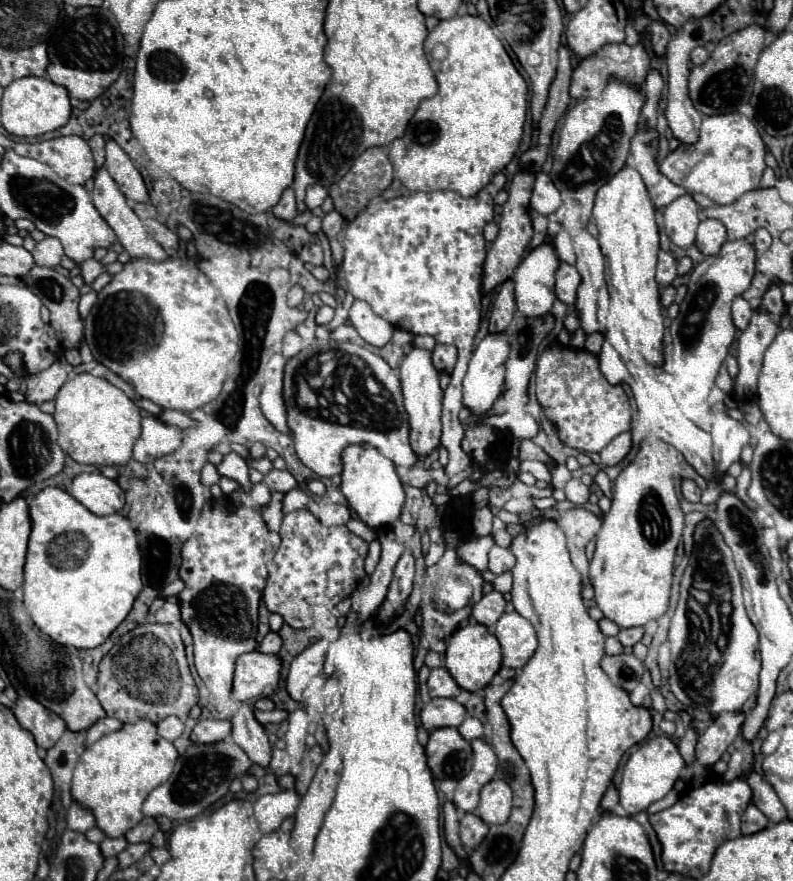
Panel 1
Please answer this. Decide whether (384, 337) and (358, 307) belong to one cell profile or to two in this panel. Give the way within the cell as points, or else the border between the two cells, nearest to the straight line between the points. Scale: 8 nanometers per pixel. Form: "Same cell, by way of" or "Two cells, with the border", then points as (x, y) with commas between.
Same cell, by way of (370, 316)

